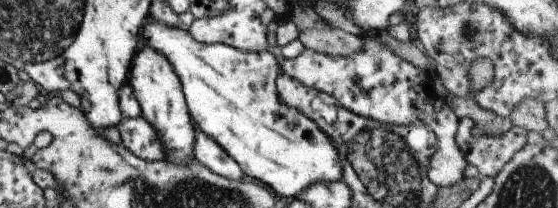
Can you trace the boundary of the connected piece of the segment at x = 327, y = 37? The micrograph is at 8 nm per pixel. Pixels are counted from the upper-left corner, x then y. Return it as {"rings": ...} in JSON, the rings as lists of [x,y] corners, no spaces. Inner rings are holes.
{"rings":[[[331,27],[299,31],[297,39],[304,49],[331,56],[351,56],[363,48],[362,36]]]}

